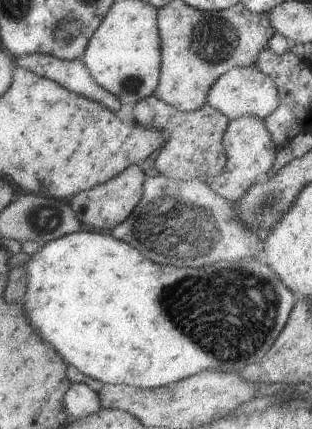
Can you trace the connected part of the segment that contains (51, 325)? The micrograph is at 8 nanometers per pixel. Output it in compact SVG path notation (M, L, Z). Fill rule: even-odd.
M77 231L53 239L40 245L40 248L29 257L23 265L27 268L27 290L19 300L24 308L30 325L39 332L39 336L53 346L53 350L85 376L91 376L102 383L112 385L129 385L142 389L159 388L180 381L199 372L199 370L223 370L223 372L239 372L245 366L252 365L261 358L287 322L292 309L293 293L280 281L274 270L263 260L253 257L240 258L235 262L217 262L201 268L173 268L159 266L143 258L135 248L126 242L113 238L110 234Z

